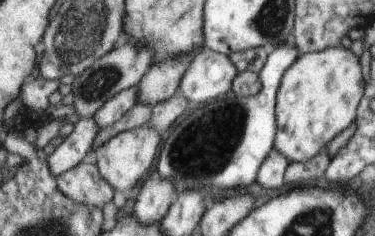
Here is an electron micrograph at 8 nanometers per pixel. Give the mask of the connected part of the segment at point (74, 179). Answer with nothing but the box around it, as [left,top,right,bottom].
[58,157,113,208]

